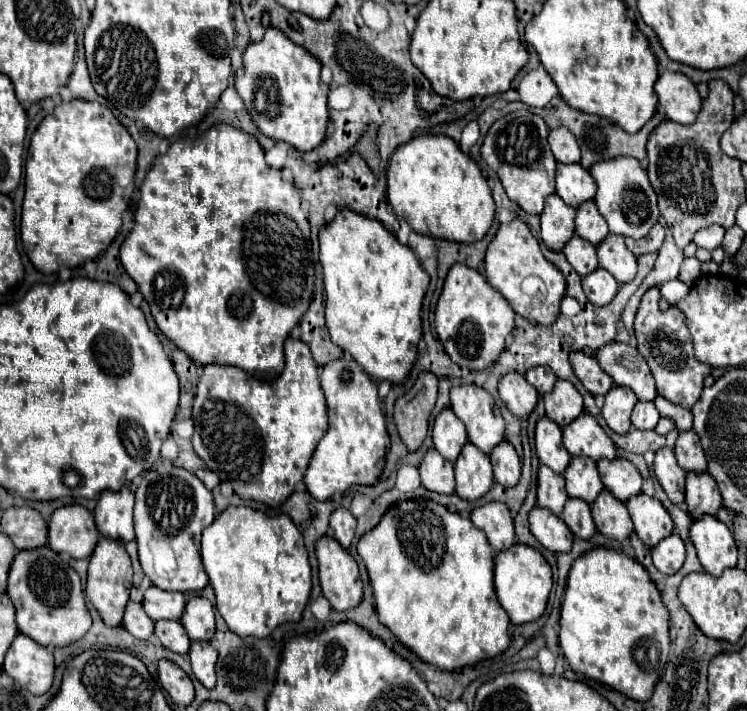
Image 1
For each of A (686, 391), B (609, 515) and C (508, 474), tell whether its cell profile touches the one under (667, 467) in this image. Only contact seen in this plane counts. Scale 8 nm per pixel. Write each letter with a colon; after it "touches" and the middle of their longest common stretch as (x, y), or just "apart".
A: apart
B: apart
C: apart

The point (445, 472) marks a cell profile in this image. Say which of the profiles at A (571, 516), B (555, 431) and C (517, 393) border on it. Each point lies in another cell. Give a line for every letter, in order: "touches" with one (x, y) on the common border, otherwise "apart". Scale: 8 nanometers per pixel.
A: apart
B: apart
C: apart

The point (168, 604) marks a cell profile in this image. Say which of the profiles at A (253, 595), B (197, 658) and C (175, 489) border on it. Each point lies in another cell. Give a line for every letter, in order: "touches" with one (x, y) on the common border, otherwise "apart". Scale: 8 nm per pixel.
A: apart
B: apart
C: touches (167, 590)

